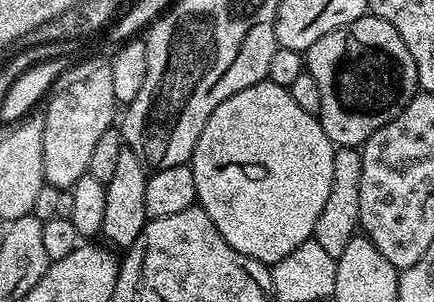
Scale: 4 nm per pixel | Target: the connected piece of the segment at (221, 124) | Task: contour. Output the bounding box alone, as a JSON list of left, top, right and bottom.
[189,81,336,265]

